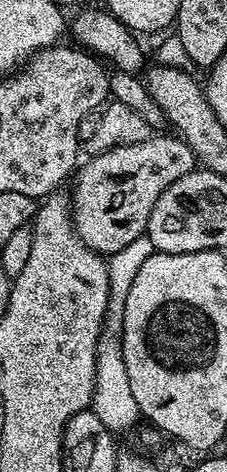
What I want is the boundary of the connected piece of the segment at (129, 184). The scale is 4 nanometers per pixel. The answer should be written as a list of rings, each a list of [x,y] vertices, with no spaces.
[[[150,135],[143,143],[131,143],[127,147],[115,147],[111,151],[101,153],[88,160],[76,170],[75,180],[71,188],[71,205],[73,210],[73,227],[79,239],[87,247],[102,255],[112,255],[123,251],[127,243],[135,243],[135,239],[146,236],[148,219],[155,201],[159,199],[165,188],[183,178],[195,169],[195,158],[191,147],[176,135],[157,137]]]

